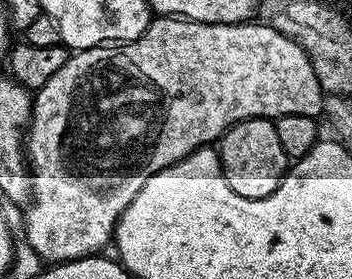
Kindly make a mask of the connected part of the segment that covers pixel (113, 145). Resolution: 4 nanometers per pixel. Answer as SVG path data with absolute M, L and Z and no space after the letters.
M155 16L150 26L134 41L98 45L94 49L79 49L67 56L64 67L44 83L34 94L28 128L24 133L24 152L28 162L30 175L30 196L32 200L26 209L26 241L34 248L38 257L43 257L46 263L61 263L75 261L81 257L93 257L101 254L107 244L111 244L114 228L122 218L122 213L140 195L140 187L152 179L161 169L182 161L195 149L217 142L222 134L236 123L247 121L253 117L277 119L284 115L308 115L315 119L324 113L324 92L317 78L316 71L310 62L306 51L291 38L273 29L269 23L254 25L217 25L216 23L200 23L187 21L185 17Z

